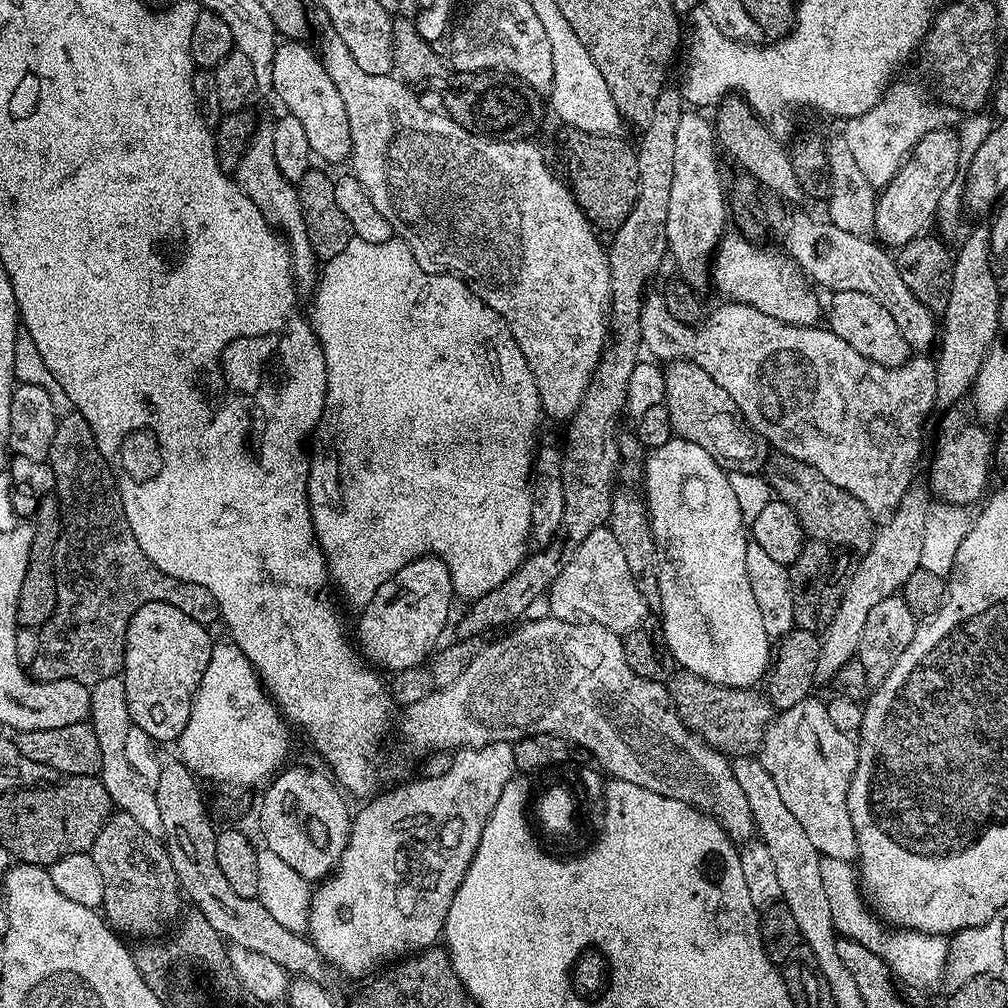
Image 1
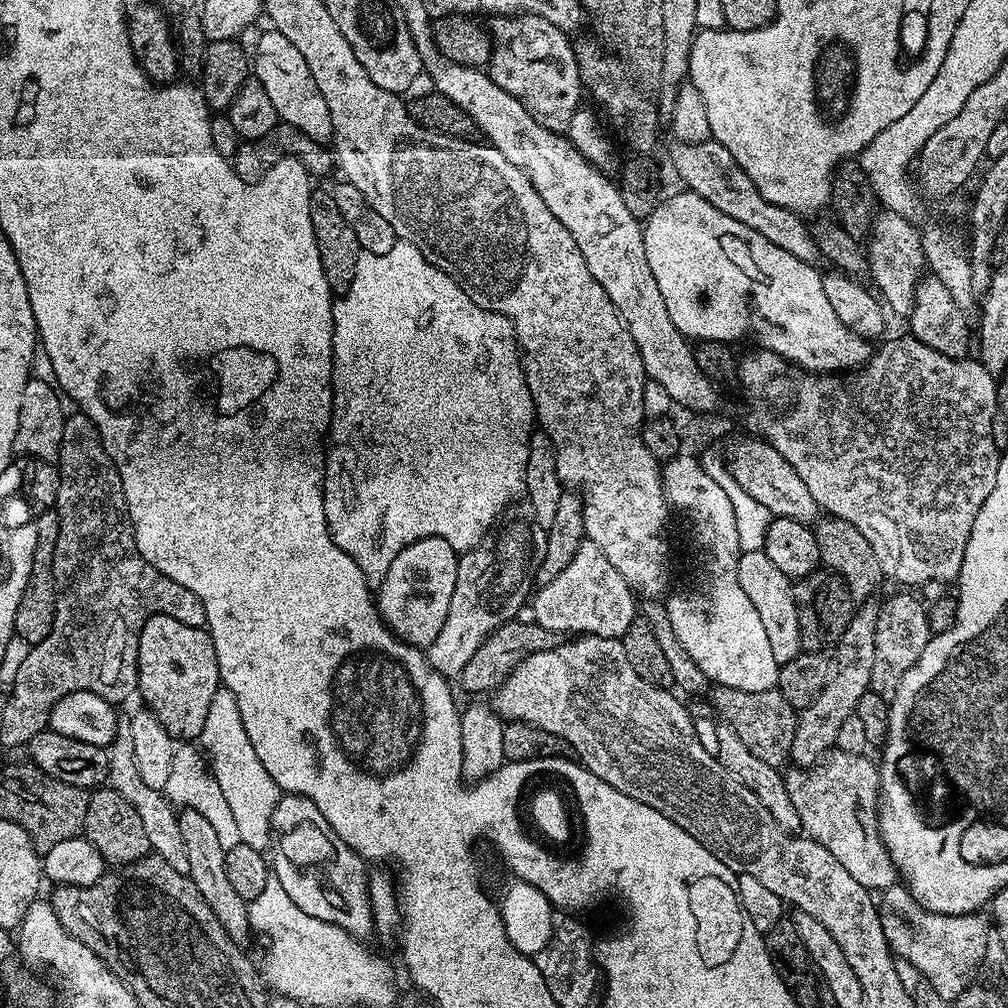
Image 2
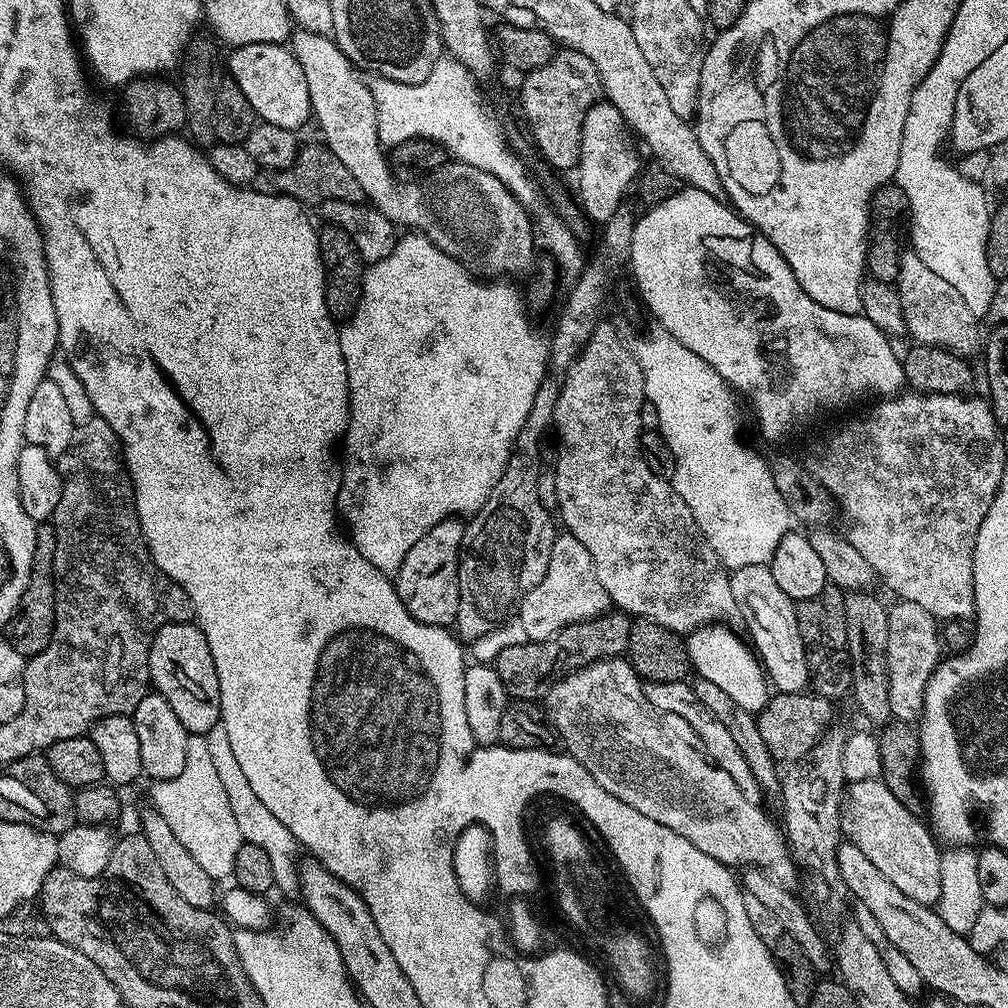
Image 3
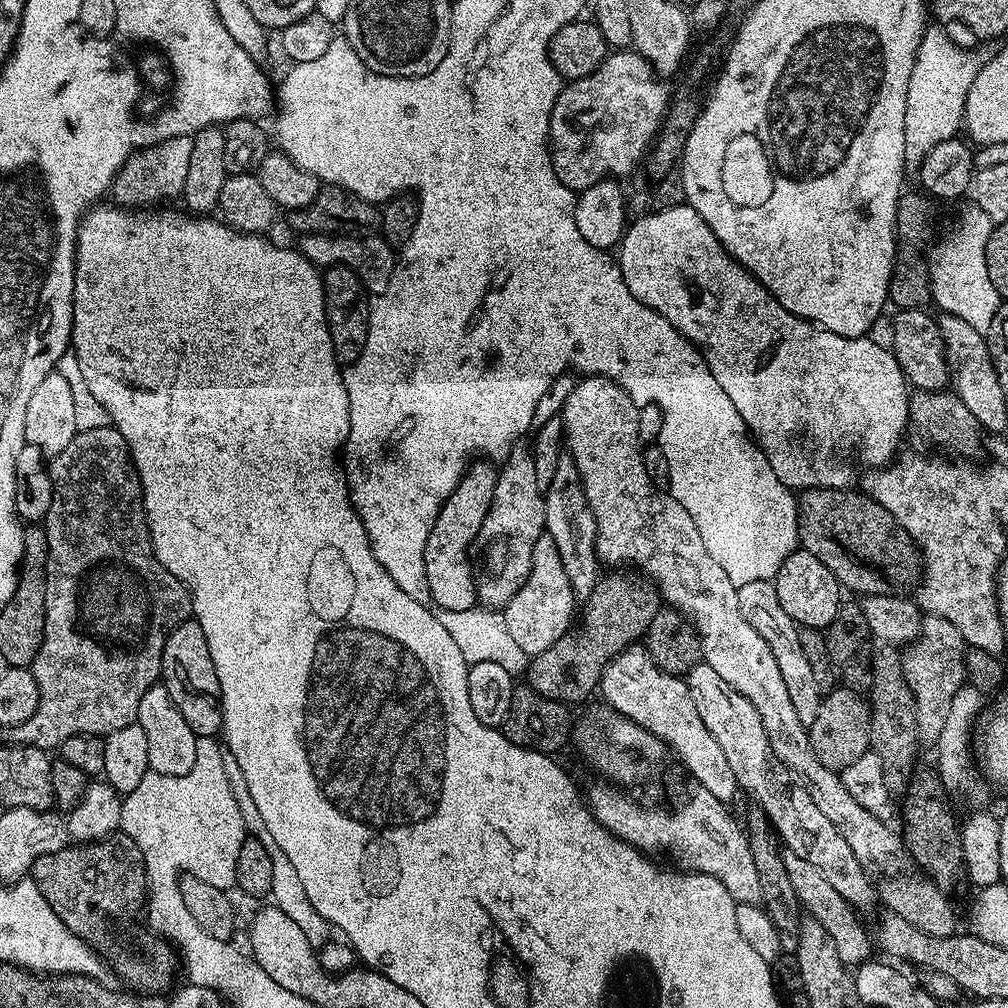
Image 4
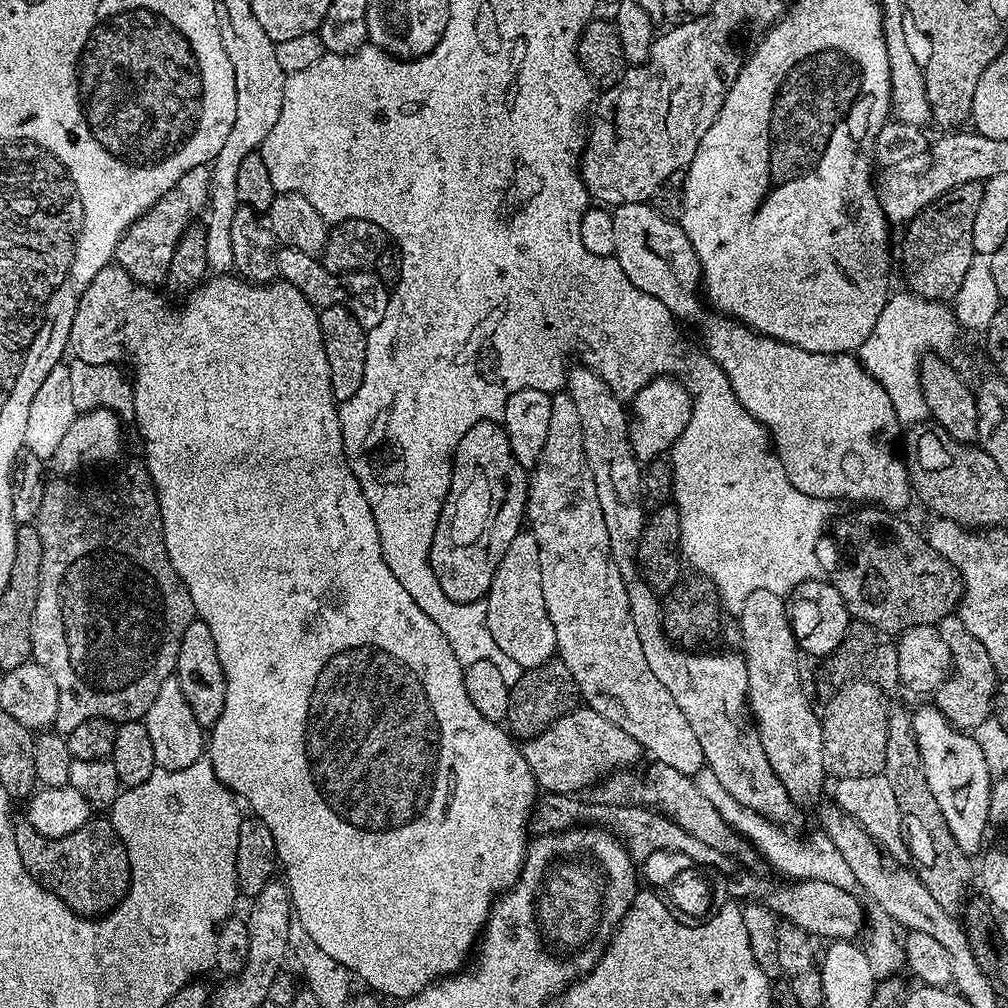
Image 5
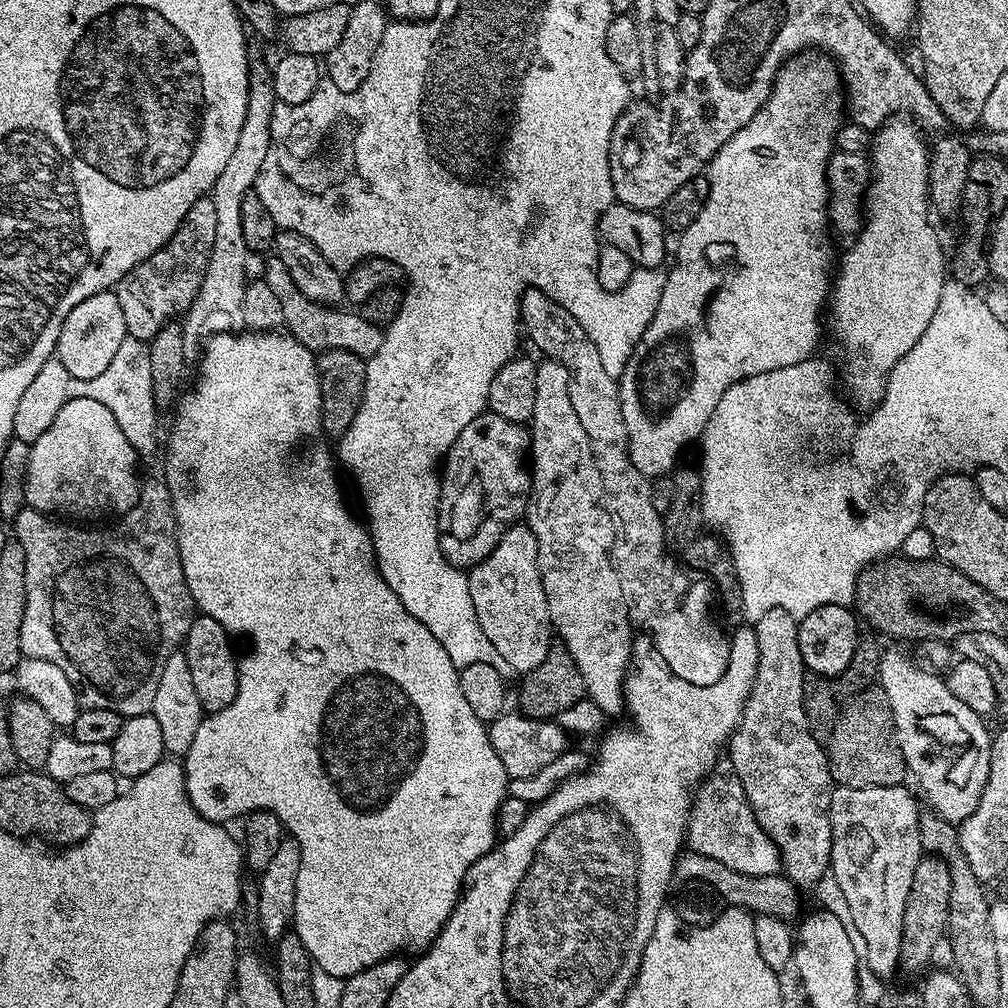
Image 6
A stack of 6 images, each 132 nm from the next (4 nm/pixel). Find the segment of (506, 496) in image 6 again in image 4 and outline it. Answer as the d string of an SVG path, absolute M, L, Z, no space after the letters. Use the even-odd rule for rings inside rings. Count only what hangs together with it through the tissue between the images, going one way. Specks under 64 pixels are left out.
M473 463L470 471L450 494L450 498L446 498L430 530L430 538L426 538L422 580L423 583L428 583L428 592L433 600L431 603L437 609L444 608L440 610L445 613L477 607L476 577L473 561L468 561L468 544L469 548L475 545L476 535L482 530L482 522L486 522L486 514L490 510L496 490L497 477L497 469L491 463Z

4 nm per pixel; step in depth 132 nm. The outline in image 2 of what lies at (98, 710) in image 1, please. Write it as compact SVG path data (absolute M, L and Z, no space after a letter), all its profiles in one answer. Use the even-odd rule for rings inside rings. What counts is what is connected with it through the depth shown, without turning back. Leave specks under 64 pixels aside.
M127 722L117 723L116 737L108 748L108 779L107 783L134 810L138 810L138 818L142 818L142 826L146 829L149 849L166 862L166 866L174 866L174 870L187 873L190 870L190 858L186 850L186 842L182 842L182 830L178 823L178 812L171 800L163 792L150 790L146 782L138 775L138 765L134 762L134 738L130 738L130 726Z

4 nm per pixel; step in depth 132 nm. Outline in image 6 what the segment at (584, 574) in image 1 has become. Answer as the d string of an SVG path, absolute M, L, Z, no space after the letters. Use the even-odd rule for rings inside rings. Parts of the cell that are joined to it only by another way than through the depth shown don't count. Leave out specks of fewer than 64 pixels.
M527 523L511 525L498 546L482 563L471 568L467 578L482 634L510 662L513 673L527 674L542 666L550 647L548 635L551 637L554 629L548 619L546 594L538 570L538 542Z

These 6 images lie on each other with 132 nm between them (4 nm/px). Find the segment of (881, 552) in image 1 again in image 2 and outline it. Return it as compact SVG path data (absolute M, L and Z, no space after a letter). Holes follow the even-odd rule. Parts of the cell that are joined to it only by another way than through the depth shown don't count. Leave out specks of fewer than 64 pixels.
M864 602L857 607L852 613L850 626L846 626L844 633L834 642L836 654L834 653L831 679L806 707L799 709L796 717L796 733L792 743L792 756L795 759L819 761L835 745L838 732L842 730L842 722L856 715L858 698L862 698L862 694L870 691L878 608L875 603L873 605L868 603L872 602Z

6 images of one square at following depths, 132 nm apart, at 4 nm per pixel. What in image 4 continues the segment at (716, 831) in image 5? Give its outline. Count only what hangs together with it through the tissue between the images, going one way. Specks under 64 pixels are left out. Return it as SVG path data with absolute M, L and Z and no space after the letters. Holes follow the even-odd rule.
M788 849L782 852L782 861L792 881L799 905L809 915L821 922L828 936L834 939L839 960L848 968L854 968L867 963L873 957L874 944L869 933L867 936L865 930L862 928L857 918L859 915L855 912L852 905L848 904L839 894L838 890L835 890L834 886L826 880L825 875L822 874L822 870L818 869L818 866L811 865L804 858L798 858L793 851Z

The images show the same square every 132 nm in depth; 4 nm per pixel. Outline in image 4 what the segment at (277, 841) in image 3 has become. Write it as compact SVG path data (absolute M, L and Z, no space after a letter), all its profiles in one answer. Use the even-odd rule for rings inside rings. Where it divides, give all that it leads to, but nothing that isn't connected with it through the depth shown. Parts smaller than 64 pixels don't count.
M225 750L222 754L222 766L226 770L226 778L230 778L230 790L234 790L234 802L238 802L238 810L242 810L245 829L255 840L262 842L262 846L266 846L266 854L270 854L270 862L274 862L271 903L280 908L282 914L287 914L298 925L298 930L311 942L313 948L320 950L330 938L329 924L324 921L322 914L318 914L318 910L314 910L314 906L310 904L310 898L306 896L306 889L302 886L302 881L298 878L293 864L290 863L290 858L286 858L286 854L282 854L282 850L278 850L274 838L270 838L270 830L266 830L266 822L262 822L262 814L258 814L258 806L254 806L254 798L250 798L250 790L246 787L242 766L238 766L238 758L234 758L232 752Z

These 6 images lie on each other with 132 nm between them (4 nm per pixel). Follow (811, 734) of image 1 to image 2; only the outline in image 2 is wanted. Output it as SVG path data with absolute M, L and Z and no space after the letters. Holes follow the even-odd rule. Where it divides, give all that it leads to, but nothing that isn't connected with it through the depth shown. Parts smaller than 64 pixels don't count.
M833 751L827 759L813 767L817 767L813 772L785 771L783 773L784 785L790 794L790 802L794 802L794 810L798 810L800 828L811 839L826 846L826 850L830 850L830 854L834 854L834 858L838 858L838 862L842 862L843 868L857 882L862 882L862 886L866 886L870 890L883 890L890 887L891 884L897 883L898 873L896 863L890 858L884 845L884 839L880 836L878 823L880 769L875 759L867 760L866 757L867 755L859 752Z

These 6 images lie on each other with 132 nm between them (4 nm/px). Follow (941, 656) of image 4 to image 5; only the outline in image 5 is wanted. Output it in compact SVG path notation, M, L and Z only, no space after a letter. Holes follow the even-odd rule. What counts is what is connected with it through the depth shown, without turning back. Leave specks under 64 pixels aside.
M957 613L947 615L936 626L943 636L946 646L950 647L953 658L953 672L934 693L934 706L951 721L956 728L972 730L977 723L984 721L993 711L993 700L998 685L996 667L990 662L989 652L974 634L966 629Z

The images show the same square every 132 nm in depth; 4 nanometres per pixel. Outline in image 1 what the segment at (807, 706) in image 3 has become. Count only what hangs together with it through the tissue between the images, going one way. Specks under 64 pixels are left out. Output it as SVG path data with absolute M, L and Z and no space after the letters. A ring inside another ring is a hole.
M683 670L673 672L666 681L666 687L682 722L689 730L701 736L711 748L723 752L729 758L756 756L759 753L766 730L774 719L772 703L763 691L755 687L722 686Z

